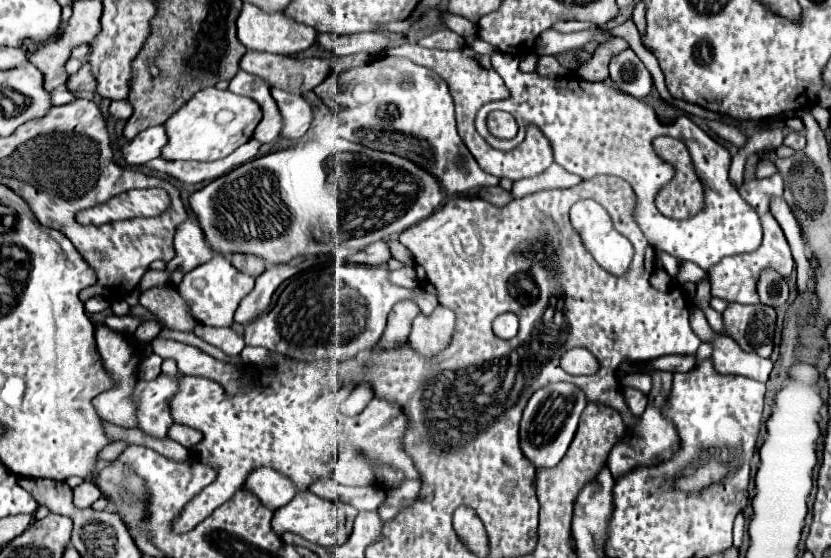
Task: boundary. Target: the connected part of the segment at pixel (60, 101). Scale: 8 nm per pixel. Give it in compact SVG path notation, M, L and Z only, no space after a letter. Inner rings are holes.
M57 88L51 92L51 102L55 106L63 106L63 104L69 104L71 100L75 100L75 94L73 92L67 92L67 88Z

